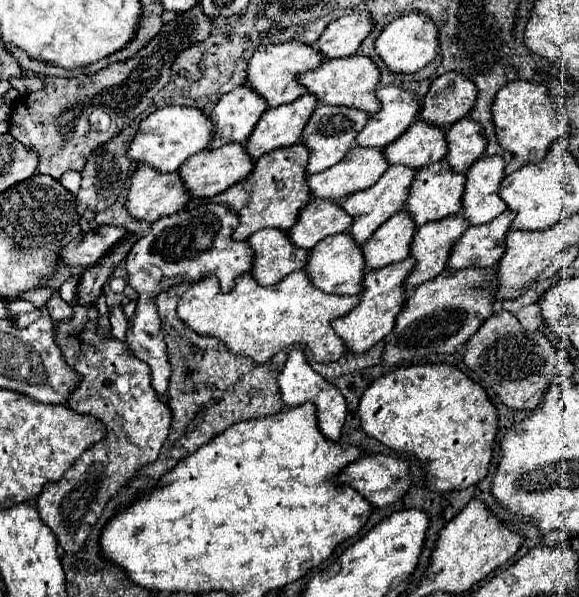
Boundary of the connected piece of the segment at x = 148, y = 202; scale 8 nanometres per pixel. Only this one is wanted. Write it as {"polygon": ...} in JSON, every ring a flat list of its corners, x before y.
{"polygon":[[144,165,144,167,138,167,136,173,132,175,132,187,130,187,128,195,126,195,124,207,134,219,142,219,142,221,154,223,160,217,166,217,166,215,182,211,190,199,192,197,186,193,178,173,156,173,154,169,148,169]]}

